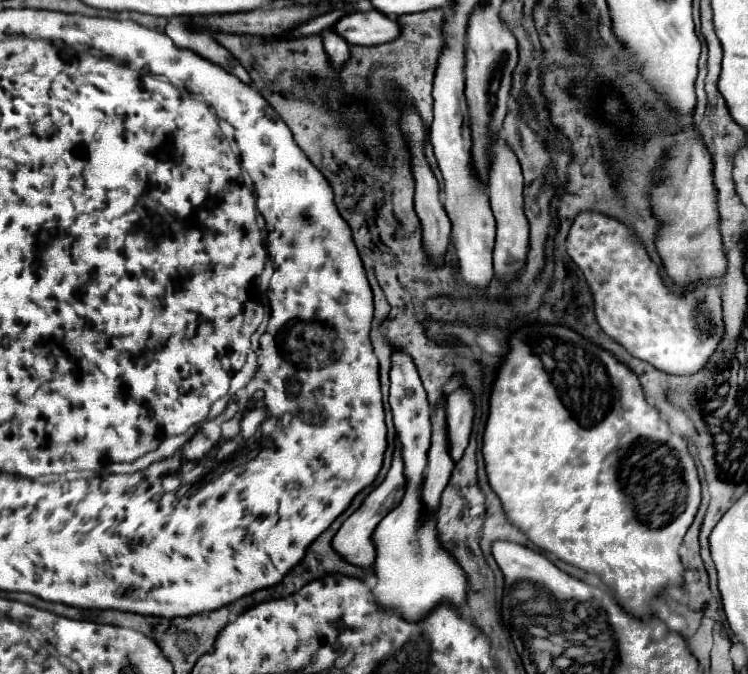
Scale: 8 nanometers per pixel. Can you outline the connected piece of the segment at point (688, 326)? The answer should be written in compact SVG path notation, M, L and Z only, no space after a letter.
M587 211L581 213L571 231L569 231L569 243L567 251L571 259L581 267L593 297L595 297L595 317L601 329L615 339L619 345L623 345L633 357L643 359L657 369L673 375L687 375L689 371L697 371L697 367L703 367L713 353L713 347L721 341L723 335L723 323L721 323L721 297L719 297L719 287L711 283L699 285L699 289L693 289L689 297L675 297L669 293L669 289L663 285L657 265L651 263L647 251L635 241L633 231L619 223L613 217Z

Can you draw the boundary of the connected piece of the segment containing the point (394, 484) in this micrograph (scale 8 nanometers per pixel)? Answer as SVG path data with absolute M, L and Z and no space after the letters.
M397 443L397 449L395 449L395 455L393 455L393 465L385 477L385 481L373 489L369 493L369 497L363 501L363 505L341 525L341 529L335 533L333 537L333 549L337 553L343 555L343 559L347 563L353 563L357 567L371 567L373 561L375 561L375 549L373 549L373 541L371 541L371 535L377 527L377 523L401 501L403 497L403 489L405 489L405 477L403 477L403 463L401 463L401 453L399 453L399 443Z

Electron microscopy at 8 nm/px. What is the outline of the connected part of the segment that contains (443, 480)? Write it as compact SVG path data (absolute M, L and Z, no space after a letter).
M441 397L441 401L433 407L433 413L431 413L433 435L431 435L431 447L429 447L429 465L425 471L425 483L423 483L423 493L421 493L421 499L429 513L437 511L441 491L445 489L451 477L451 471L455 467L449 455L449 437L447 437L445 417L447 417L445 397Z

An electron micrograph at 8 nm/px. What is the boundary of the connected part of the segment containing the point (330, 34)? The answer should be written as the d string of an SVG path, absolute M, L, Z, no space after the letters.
M327 27L321 31L321 37L323 37L323 43L325 43L325 51L329 55L329 59L335 63L335 65L341 65L343 61L347 61L349 57L349 43L333 31L333 27Z

